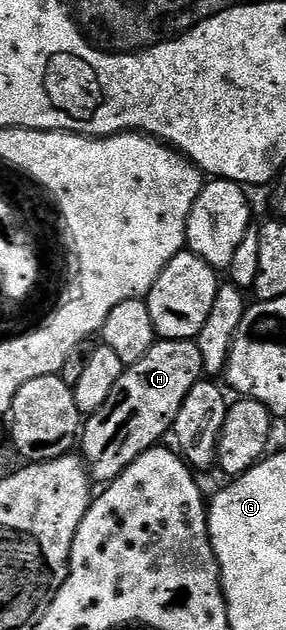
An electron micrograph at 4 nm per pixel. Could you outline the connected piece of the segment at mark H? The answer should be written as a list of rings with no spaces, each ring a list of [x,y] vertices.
[[[159,340],[149,348],[149,352],[137,364],[124,369],[121,380],[113,384],[113,392],[109,392],[109,400],[97,408],[97,412],[86,415],[81,426],[81,457],[89,471],[92,483],[109,484],[119,478],[133,460],[137,460],[147,450],[158,447],[163,437],[177,420],[177,412],[181,412],[181,404],[185,396],[189,396],[189,388],[193,388],[204,377],[201,364],[201,348],[195,340]]]

